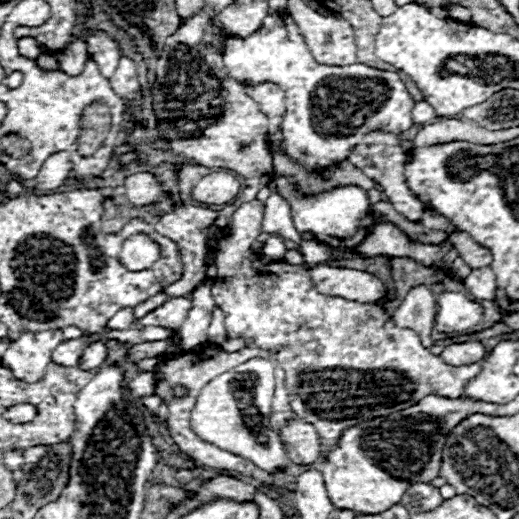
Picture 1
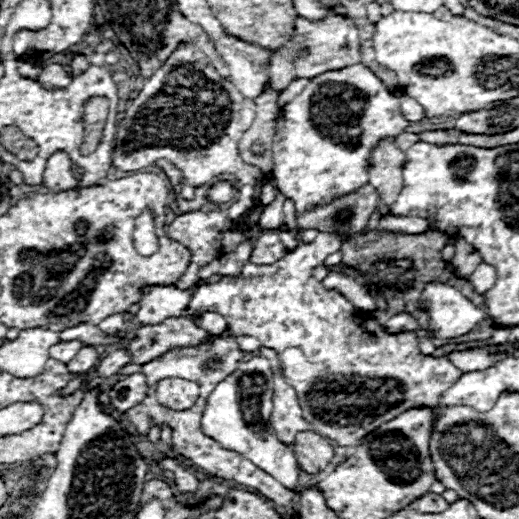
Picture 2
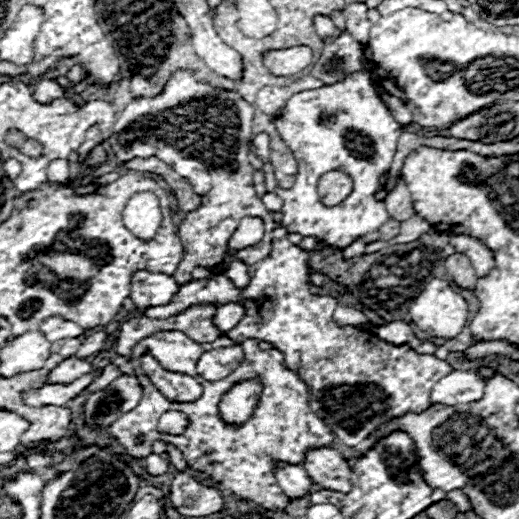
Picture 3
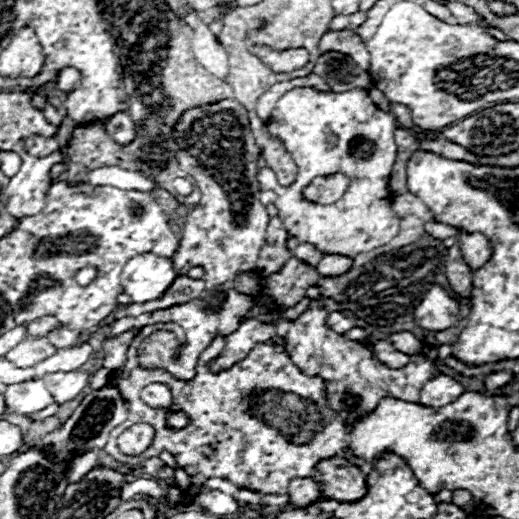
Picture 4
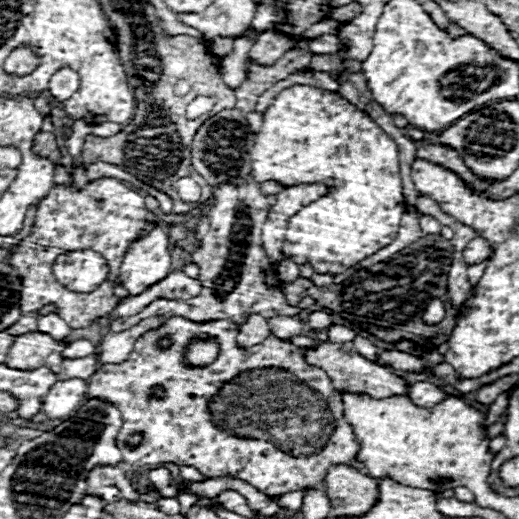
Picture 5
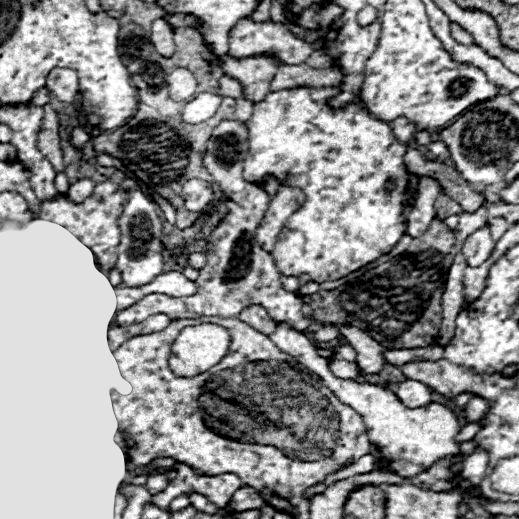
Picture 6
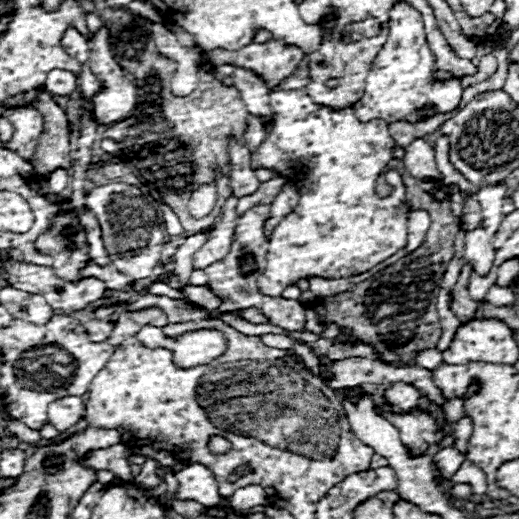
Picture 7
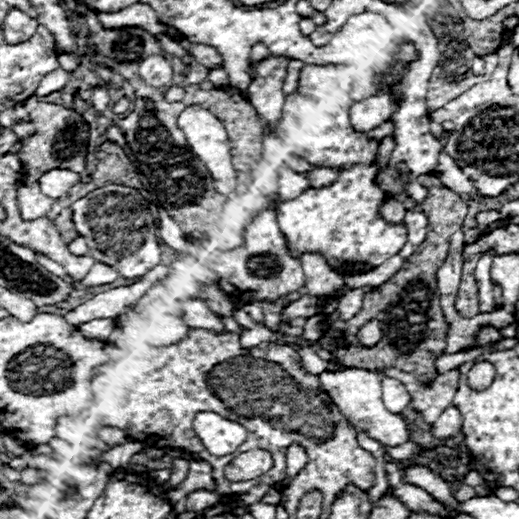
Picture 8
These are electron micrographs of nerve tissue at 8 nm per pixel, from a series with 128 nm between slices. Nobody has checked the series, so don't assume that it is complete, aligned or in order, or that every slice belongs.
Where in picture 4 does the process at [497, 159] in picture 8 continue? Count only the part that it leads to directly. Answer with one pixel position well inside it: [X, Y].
[501, 130]

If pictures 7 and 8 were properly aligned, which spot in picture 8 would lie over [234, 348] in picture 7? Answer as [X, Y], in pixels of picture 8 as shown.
[237, 344]

